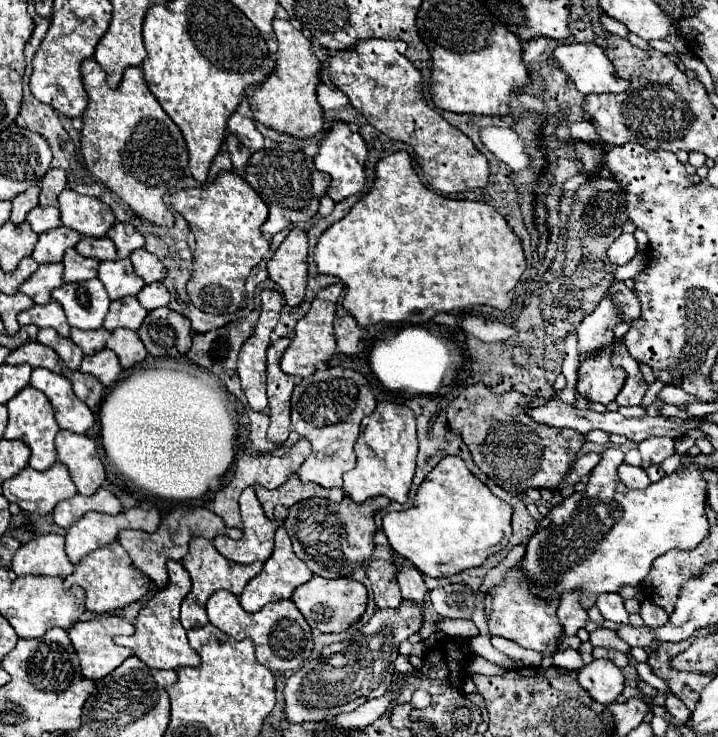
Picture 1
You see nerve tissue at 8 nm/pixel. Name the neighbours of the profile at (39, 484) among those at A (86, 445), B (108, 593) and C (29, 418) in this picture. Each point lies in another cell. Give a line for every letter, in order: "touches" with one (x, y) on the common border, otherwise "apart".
A: touches (69, 475)
B: apart
C: touches (41, 470)

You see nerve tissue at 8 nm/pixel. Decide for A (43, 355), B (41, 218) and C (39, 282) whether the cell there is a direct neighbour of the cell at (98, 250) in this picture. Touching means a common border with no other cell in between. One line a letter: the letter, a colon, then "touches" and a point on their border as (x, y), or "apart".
A: apart
B: apart
C: apart

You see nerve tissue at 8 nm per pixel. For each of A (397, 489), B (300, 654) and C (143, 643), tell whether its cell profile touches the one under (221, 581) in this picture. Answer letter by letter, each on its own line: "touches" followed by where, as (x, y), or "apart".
A: apart
B: touches (211, 595)
C: touches (185, 596)

